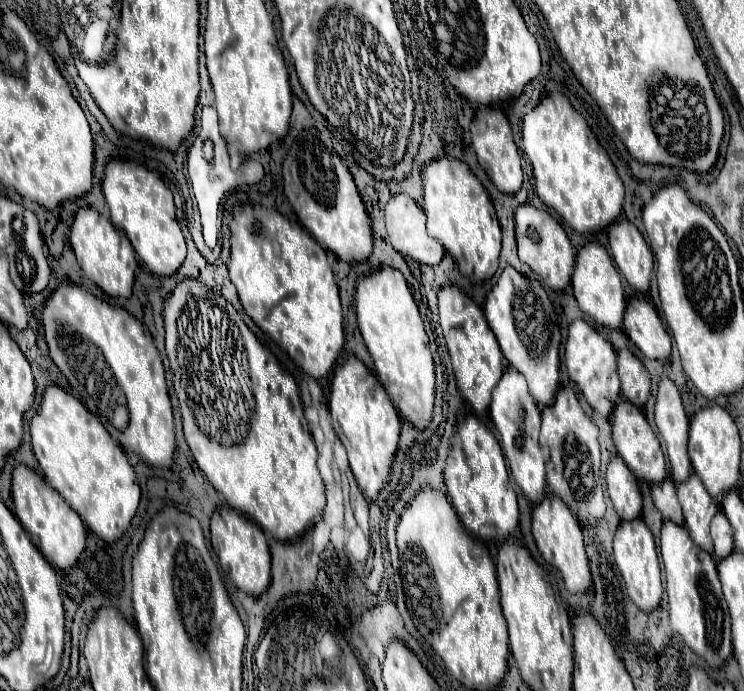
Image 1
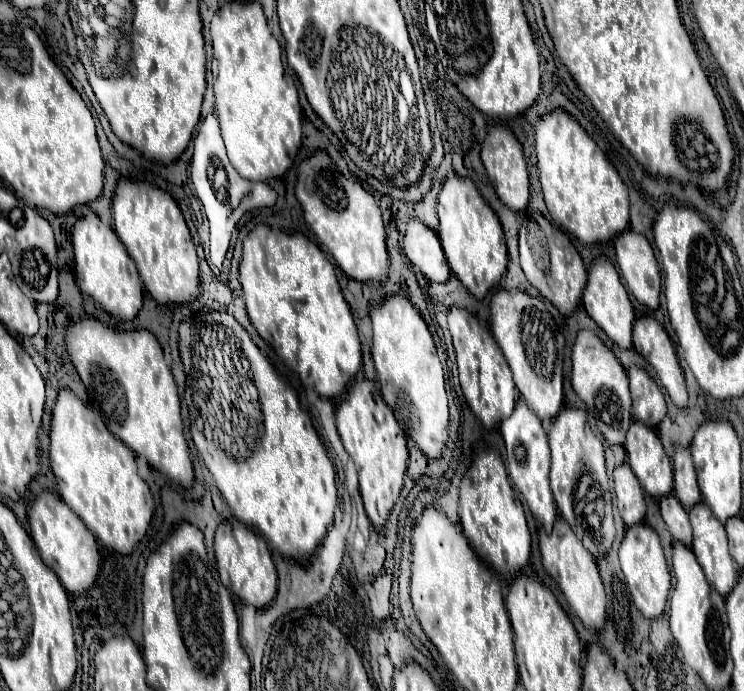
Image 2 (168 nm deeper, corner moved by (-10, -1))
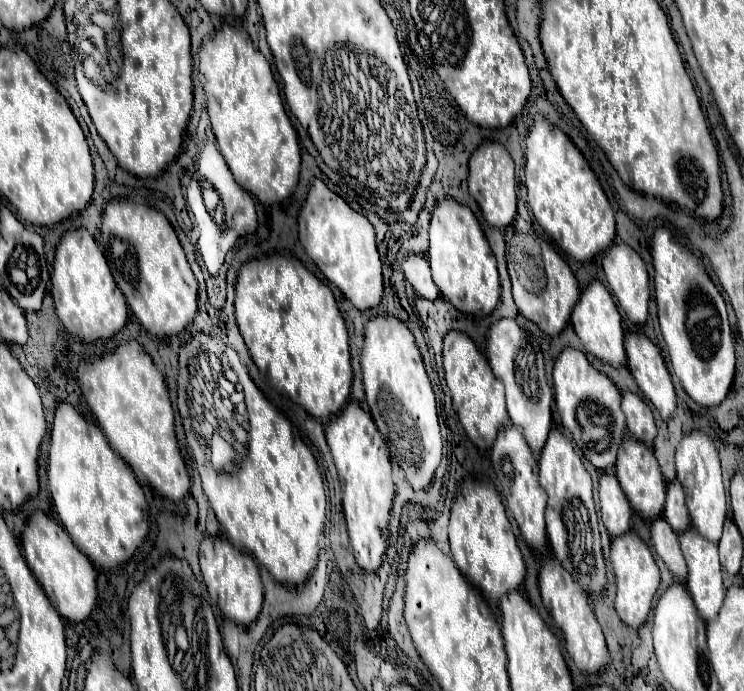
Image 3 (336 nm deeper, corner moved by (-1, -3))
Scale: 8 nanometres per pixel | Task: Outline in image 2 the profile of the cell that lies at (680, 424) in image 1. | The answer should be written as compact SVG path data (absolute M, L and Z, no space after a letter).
M676 447L672 463L674 463L674 495L684 507L690 509L694 507L694 503L702 501L690 451L684 447Z

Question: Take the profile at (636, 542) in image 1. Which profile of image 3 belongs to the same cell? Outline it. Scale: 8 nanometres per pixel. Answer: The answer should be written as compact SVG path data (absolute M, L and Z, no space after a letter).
M627 531L621 537L615 537L611 541L611 565L615 573L615 585L617 585L617 595L615 595L615 611L621 617L621 621L629 627L641 627L647 621L647 615L653 607L653 597L659 589L659 567L649 551L649 547L643 543L643 539Z

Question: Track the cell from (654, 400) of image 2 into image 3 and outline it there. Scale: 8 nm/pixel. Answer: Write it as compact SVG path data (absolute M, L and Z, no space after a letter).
M623 391L623 401L621 401L621 409L627 417L627 429L629 433L651 445L655 435L657 435L657 425L655 425L655 417L653 417L653 411L651 407L633 391Z

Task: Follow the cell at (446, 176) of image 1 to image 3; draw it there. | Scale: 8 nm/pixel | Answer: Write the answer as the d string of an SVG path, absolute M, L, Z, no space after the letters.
M451 197L437 201L431 215L429 241L431 247L427 251L427 257L433 271L433 281L437 283L441 297L451 301L455 309L467 315L491 313L501 293L499 273L495 255L485 239L485 233L475 213Z

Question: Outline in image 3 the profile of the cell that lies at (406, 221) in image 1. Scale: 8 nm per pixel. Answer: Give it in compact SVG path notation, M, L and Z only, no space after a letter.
M407 253L403 259L403 273L405 273L405 279L413 285L413 289L421 297L431 301L439 297L439 289L431 277L429 261L423 253Z

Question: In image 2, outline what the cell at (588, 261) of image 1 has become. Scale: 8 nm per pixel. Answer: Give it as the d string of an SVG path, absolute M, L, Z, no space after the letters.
M600 257L592 263L588 271L588 285L582 295L582 305L590 319L608 335L608 339L618 345L620 349L632 349L632 325L634 325L634 309L628 299L628 291L624 283L620 281L620 275L616 273L614 265L606 259Z

